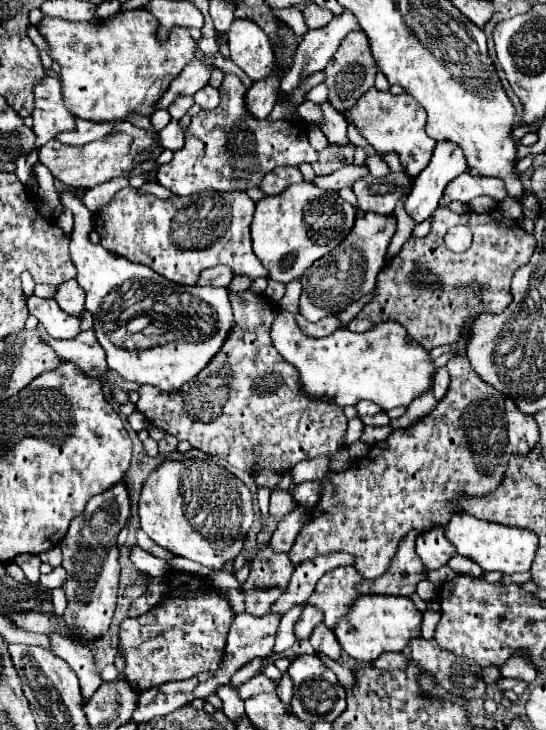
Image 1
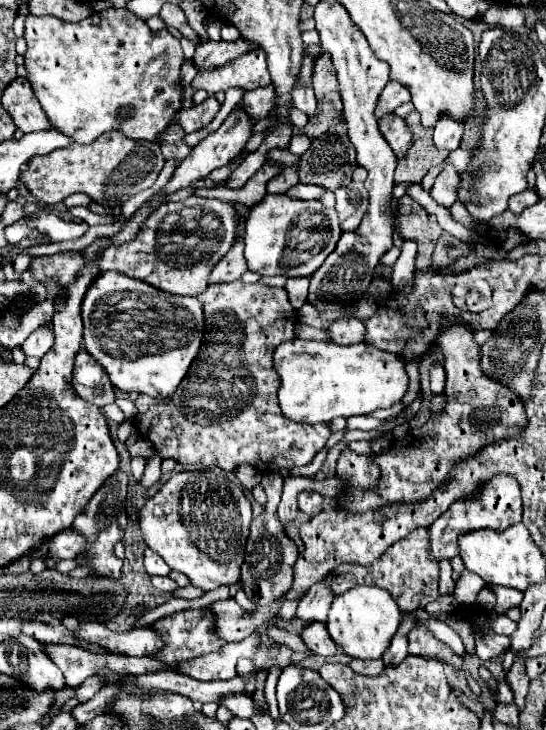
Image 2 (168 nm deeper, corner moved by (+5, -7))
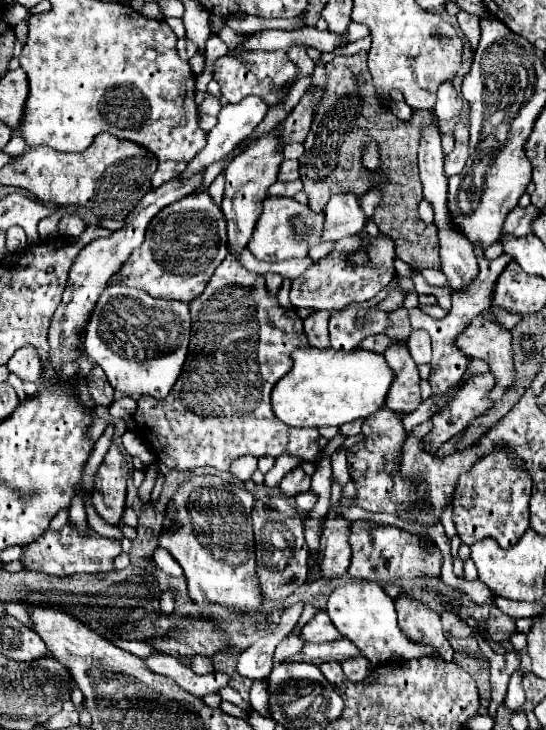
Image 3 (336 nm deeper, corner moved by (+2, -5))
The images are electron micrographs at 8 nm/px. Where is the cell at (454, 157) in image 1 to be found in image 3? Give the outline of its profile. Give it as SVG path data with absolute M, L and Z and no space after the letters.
M444 82L438 88L438 100L436 100L436 106L434 106L436 116L444 122L450 122L452 118L460 116L460 108L462 108L462 98L458 96L456 88L450 82Z

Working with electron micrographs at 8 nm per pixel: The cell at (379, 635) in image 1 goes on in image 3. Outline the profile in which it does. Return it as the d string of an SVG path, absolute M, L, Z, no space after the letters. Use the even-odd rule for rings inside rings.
M354 582L348 586L340 586L332 592L328 598L328 614L338 628L338 632L348 638L352 644L358 646L364 658L372 662L372 666L380 666L386 662L394 662L398 658L410 660L410 658L422 658L422 656L438 656L438 650L418 646L410 642L400 630L396 622L396 610L394 600L384 592L382 586L376 582ZM332 598L332 606L330 606Z

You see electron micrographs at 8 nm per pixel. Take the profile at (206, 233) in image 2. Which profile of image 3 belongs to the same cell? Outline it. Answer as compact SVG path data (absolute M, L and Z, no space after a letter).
M208 192L186 196L154 216L146 230L144 244L118 270L118 282L144 290L158 300L178 300L188 304L204 292L214 270L228 254L226 242L224 214L212 202Z

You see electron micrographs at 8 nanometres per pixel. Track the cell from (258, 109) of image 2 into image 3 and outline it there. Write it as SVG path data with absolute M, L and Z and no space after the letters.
M250 96L250 98L244 98L244 100L238 102L238 104L228 104L228 106L224 106L224 108L220 110L220 114L218 114L218 124L208 132L208 144L206 144L206 148L200 150L200 152L194 156L194 160L186 166L186 170L184 170L180 176L186 180L186 178L190 178L190 176L194 176L194 174L198 174L198 172L202 172L202 170L206 170L210 164L224 160L226 154L228 154L230 150L234 150L234 146L236 146L240 140L244 140L246 136L252 134L252 130L264 120L266 112L268 112L268 106L262 104L262 100L260 100L258 96Z

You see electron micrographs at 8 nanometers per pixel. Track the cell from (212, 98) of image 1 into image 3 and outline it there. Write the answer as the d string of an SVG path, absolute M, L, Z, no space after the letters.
M206 96L204 100L202 100L202 104L200 104L200 112L202 114L210 114L210 116L218 116L218 112L220 112L220 102L216 100L216 98L212 98L212 96Z

